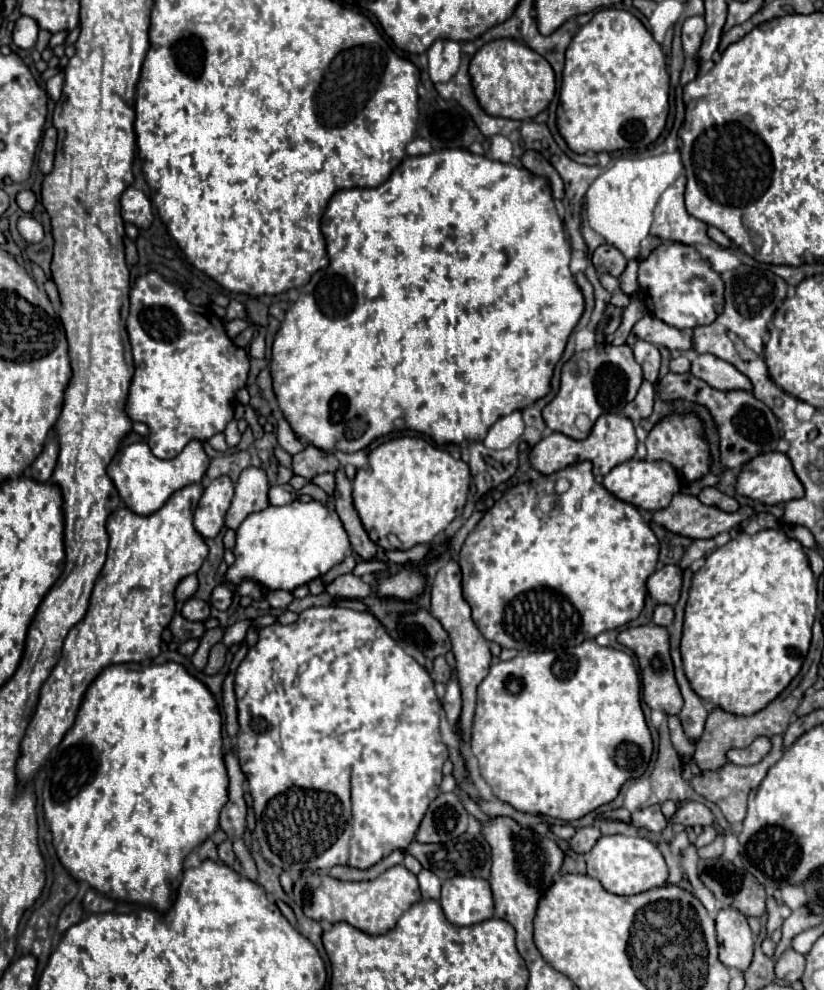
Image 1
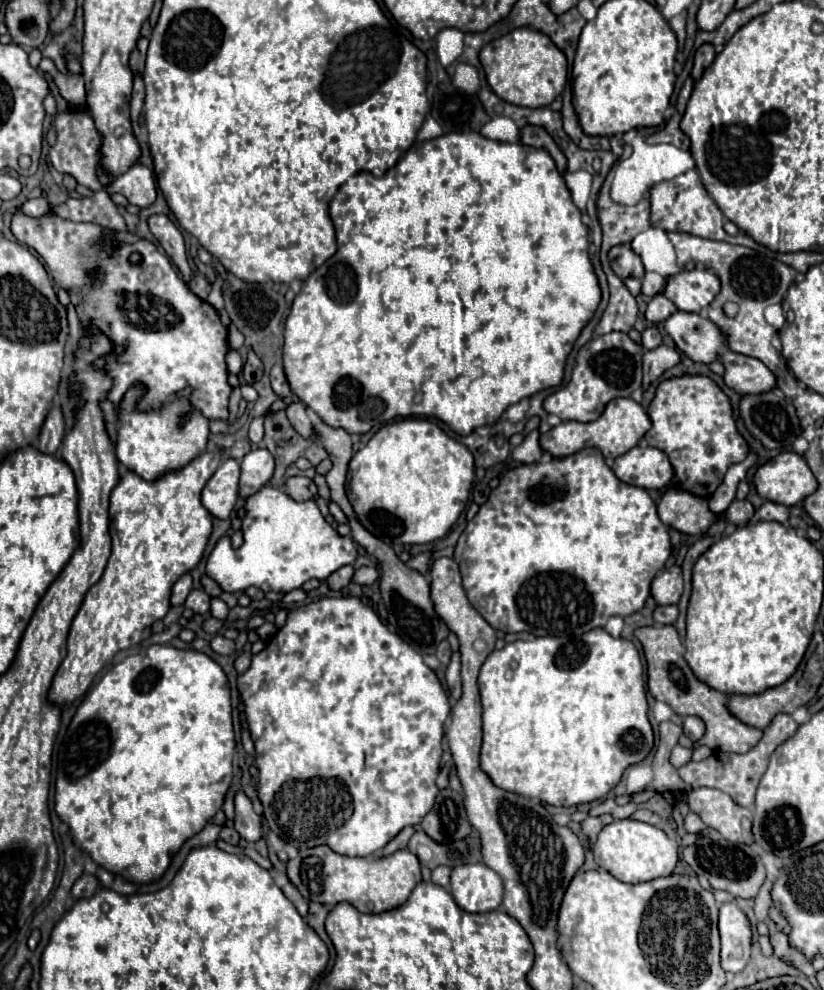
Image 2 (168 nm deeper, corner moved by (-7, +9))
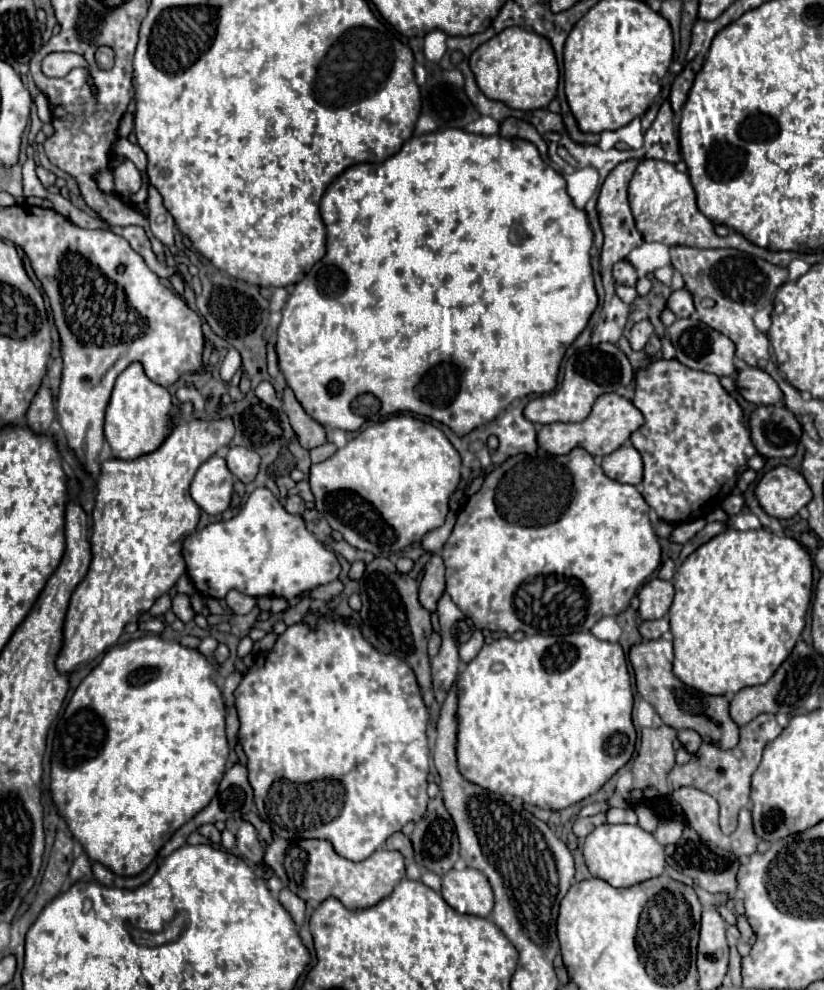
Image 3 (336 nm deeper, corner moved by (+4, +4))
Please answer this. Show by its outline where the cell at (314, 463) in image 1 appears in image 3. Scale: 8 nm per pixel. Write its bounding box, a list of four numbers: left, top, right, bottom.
[255,383,281,409]

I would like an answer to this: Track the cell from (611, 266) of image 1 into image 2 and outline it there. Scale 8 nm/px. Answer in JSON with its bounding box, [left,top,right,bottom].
[608,244,644,280]

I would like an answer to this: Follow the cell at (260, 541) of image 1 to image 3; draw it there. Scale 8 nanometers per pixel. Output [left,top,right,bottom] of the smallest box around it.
[183,487,341,599]

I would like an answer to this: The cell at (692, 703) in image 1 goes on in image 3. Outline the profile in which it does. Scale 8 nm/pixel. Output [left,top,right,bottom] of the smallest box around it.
[677,729,703,753]

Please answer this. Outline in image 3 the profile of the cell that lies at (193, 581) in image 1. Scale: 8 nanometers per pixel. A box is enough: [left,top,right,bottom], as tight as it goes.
[149,595,171,617]

